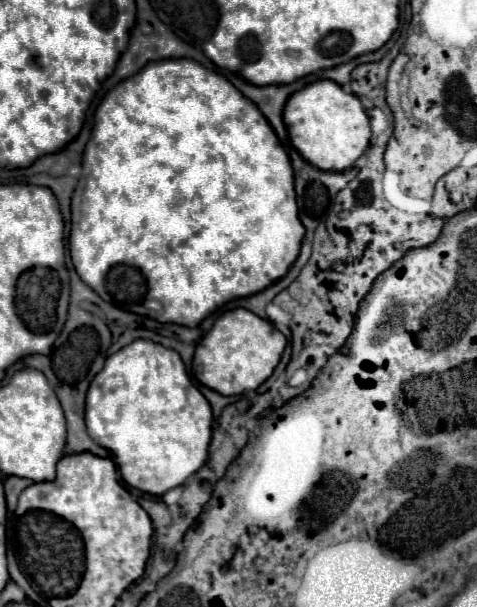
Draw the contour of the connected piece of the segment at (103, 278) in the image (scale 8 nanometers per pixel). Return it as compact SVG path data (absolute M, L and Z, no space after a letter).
M189 58L149 62L141 72L119 82L105 96L105 100L95 112L95 126L93 126L91 140L87 144L89 146L85 146L85 154L83 154L83 174L79 178L79 184L71 200L73 216L71 216L69 244L71 244L71 260L75 264L79 278L85 284L89 284L105 302L111 302L117 308L159 322L175 322L193 328L219 306L235 298L245 298L265 290L269 284L283 278L291 268L291 264L297 260L305 226L299 220L294 172L289 156L279 144L279 138L275 136L267 118L225 76L207 70L205 66Z

